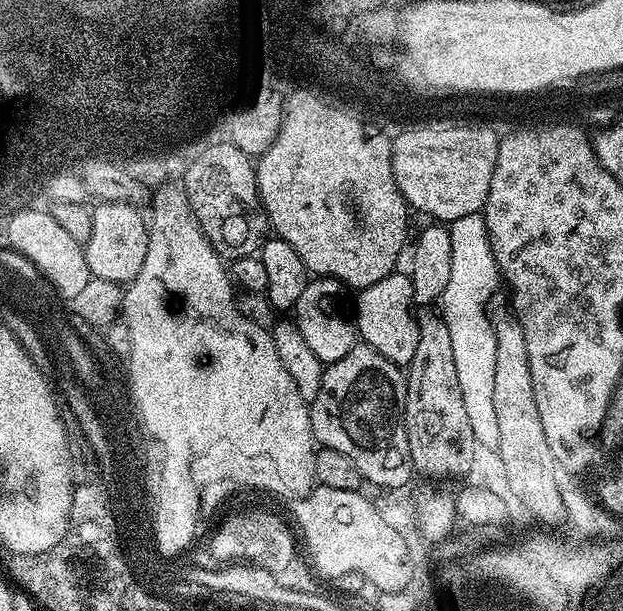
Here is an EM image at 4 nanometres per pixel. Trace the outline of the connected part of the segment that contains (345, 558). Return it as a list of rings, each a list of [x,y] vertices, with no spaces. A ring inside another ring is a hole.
[[[315,485],[306,496],[301,496],[291,503],[290,508],[302,532],[304,544],[308,548],[311,563],[315,569],[326,572],[330,580],[351,576],[356,570],[364,570],[376,584],[386,590],[396,590],[407,580],[410,574],[408,561],[412,558],[412,546],[409,539],[400,540],[378,516],[378,524],[368,522],[368,526],[350,524],[352,520],[344,520],[346,508],[346,493],[332,487]],[[354,528],[360,528],[356,534]],[[366,530],[366,536],[364,536]]]

